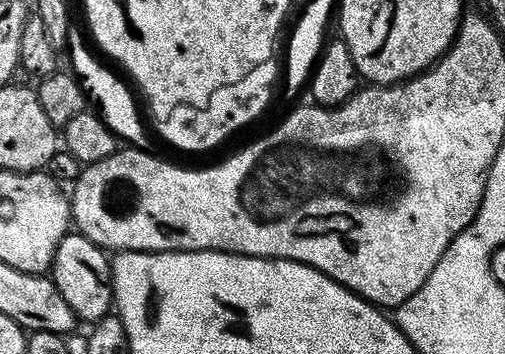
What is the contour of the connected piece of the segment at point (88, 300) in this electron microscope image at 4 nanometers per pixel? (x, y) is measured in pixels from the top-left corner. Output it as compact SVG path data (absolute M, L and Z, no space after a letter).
M79 232L65 234L64 239L58 244L58 248L54 252L50 277L52 283L58 288L58 292L62 292L62 300L66 300L66 304L70 304L70 308L81 323L95 324L98 319L105 318L113 309L114 283L112 280L112 263L109 255L100 246L95 246L83 234Z

